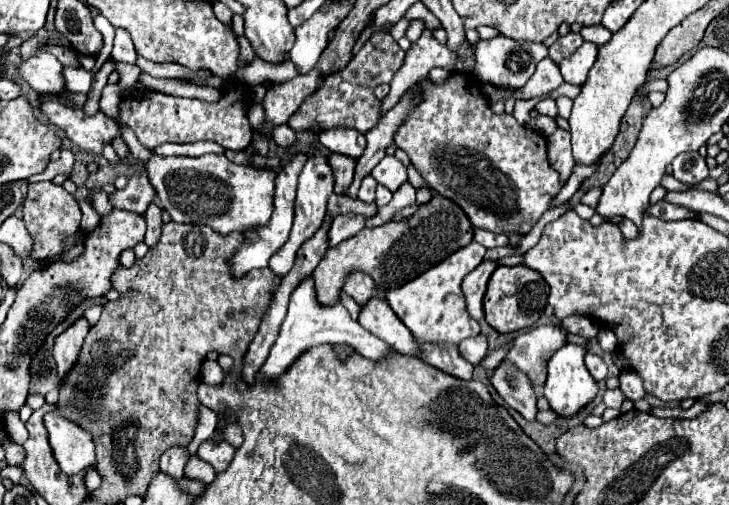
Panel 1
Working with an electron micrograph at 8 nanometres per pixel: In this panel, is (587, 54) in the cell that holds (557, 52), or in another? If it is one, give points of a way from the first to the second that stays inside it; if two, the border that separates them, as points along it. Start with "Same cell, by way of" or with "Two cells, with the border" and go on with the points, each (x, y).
Two cells, with the border (559, 65), (560, 63), (562, 63), (564, 59), (570, 58), (584, 44), (584, 41)

